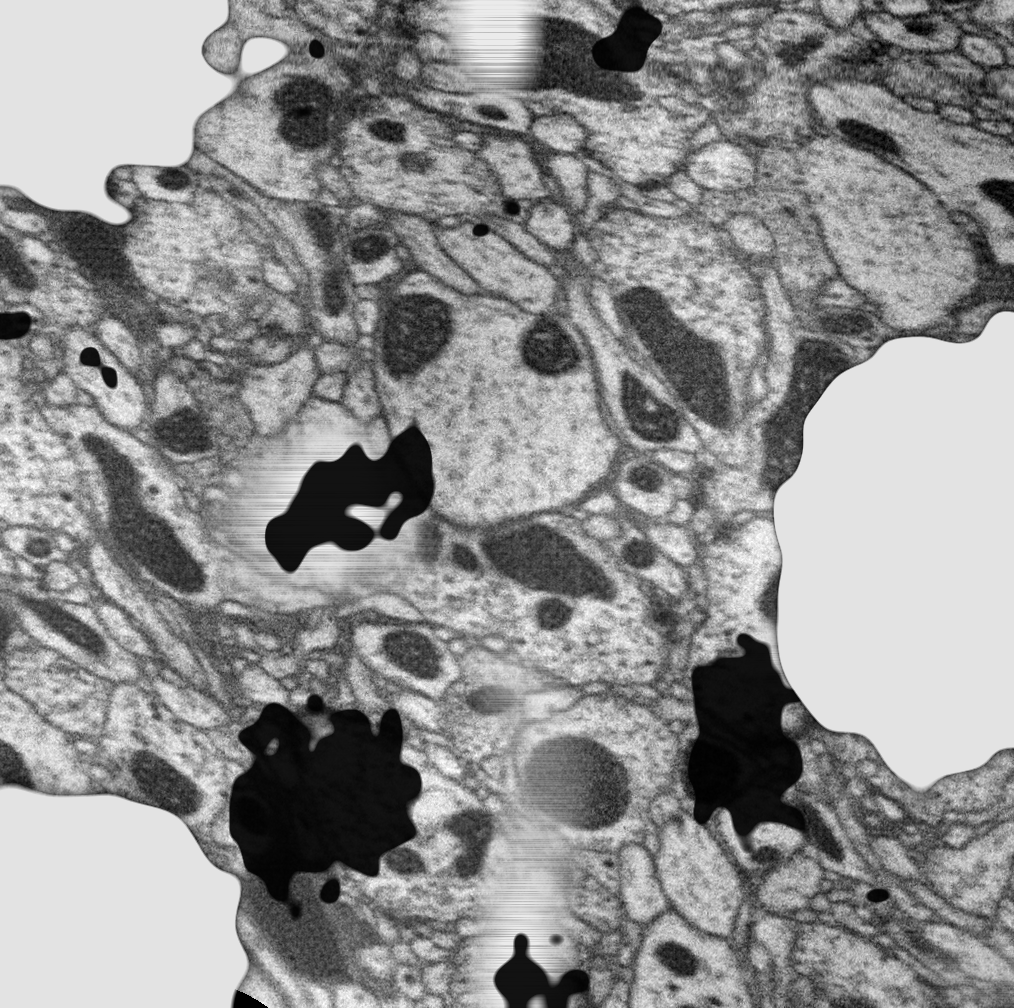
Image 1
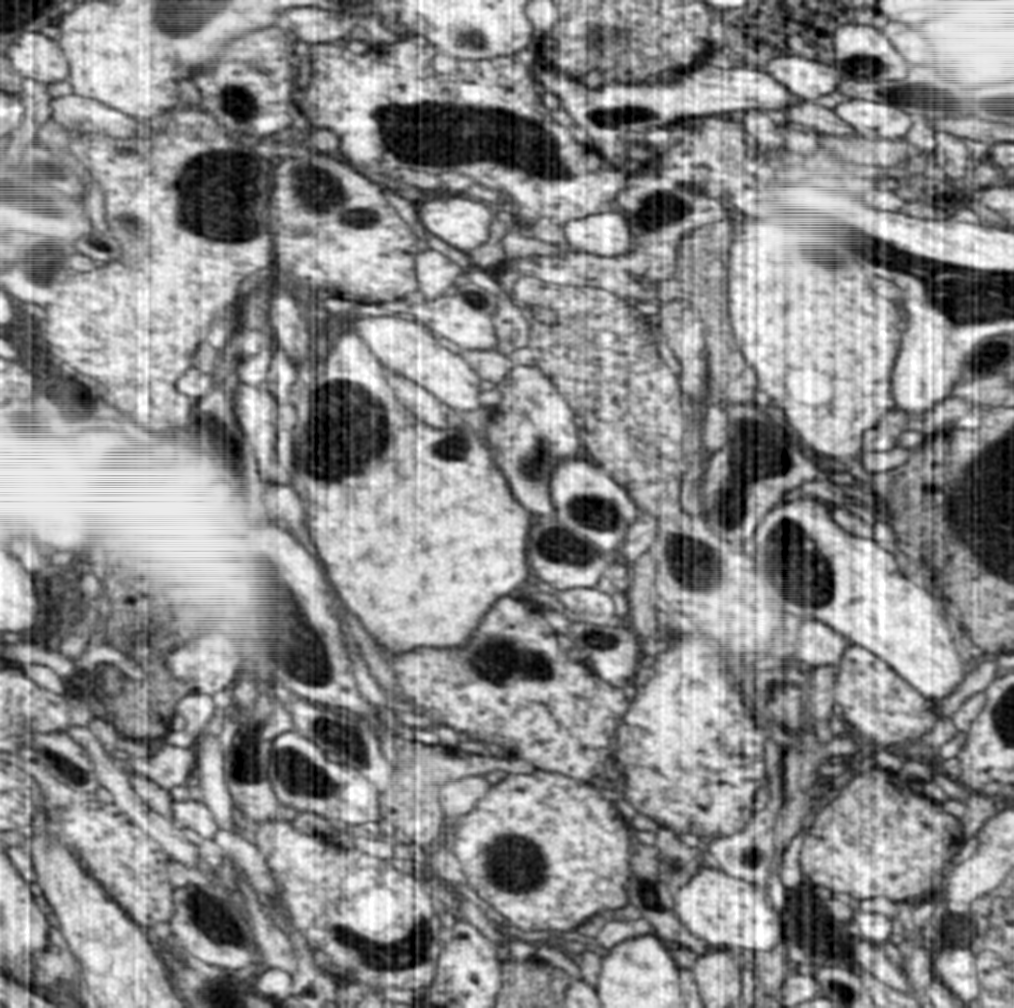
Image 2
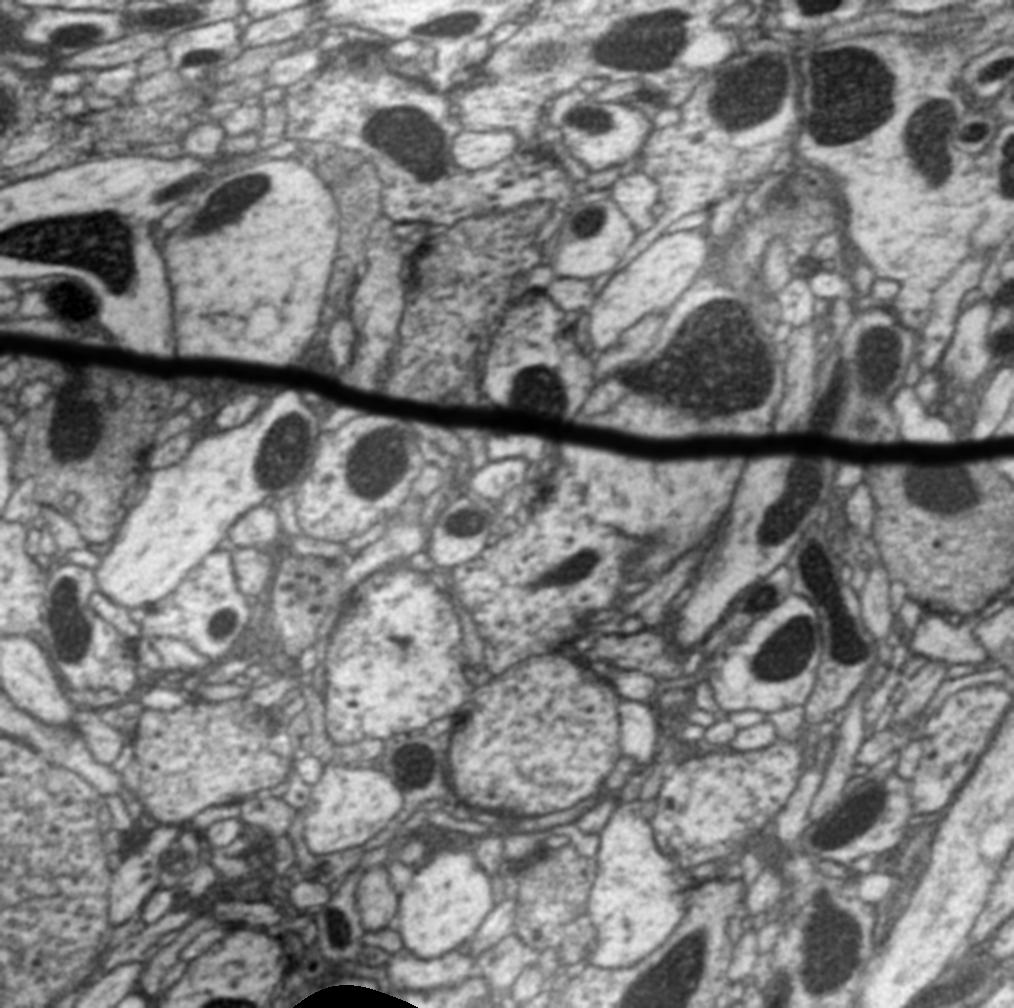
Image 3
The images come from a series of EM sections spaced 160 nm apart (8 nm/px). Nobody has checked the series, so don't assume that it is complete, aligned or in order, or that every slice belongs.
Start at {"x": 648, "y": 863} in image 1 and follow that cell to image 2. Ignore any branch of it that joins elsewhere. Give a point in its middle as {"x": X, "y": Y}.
{"x": 584, "y": 1004}

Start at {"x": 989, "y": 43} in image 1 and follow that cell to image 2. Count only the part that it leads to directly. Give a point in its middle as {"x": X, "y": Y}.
{"x": 868, "y": 120}

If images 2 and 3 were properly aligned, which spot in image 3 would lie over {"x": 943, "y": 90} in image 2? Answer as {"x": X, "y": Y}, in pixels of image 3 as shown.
{"x": 118, "y": 15}

